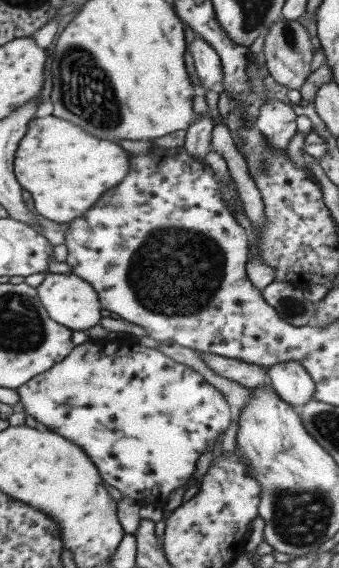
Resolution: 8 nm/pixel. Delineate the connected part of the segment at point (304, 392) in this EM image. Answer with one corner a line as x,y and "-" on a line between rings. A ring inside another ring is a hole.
299,361
275,363
269,368
269,377
276,394
297,410
313,399
315,382

